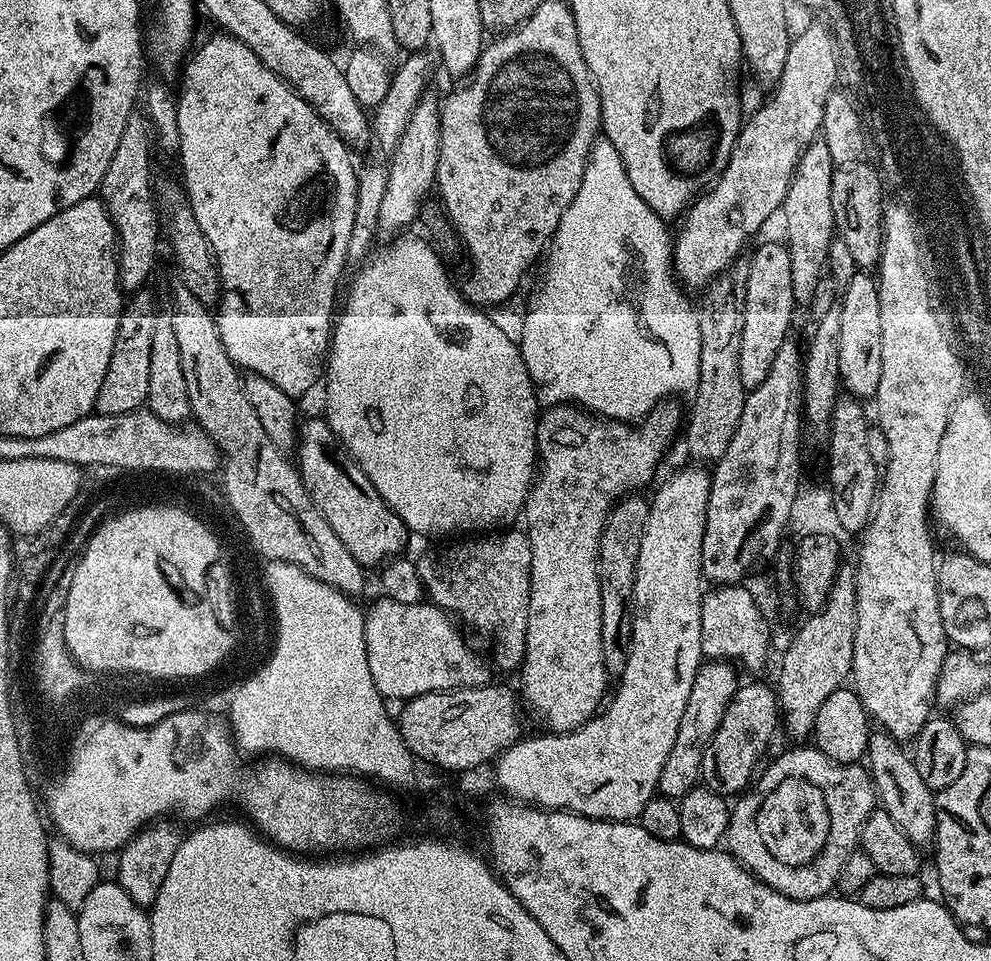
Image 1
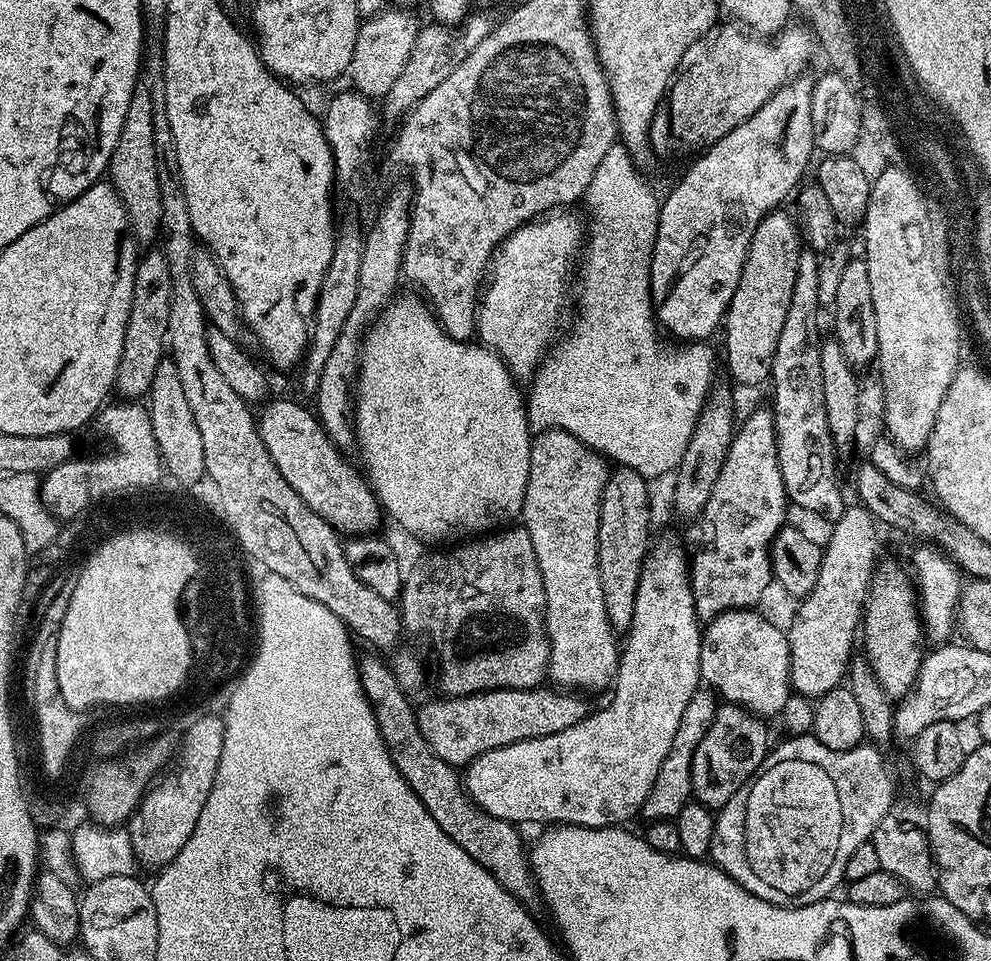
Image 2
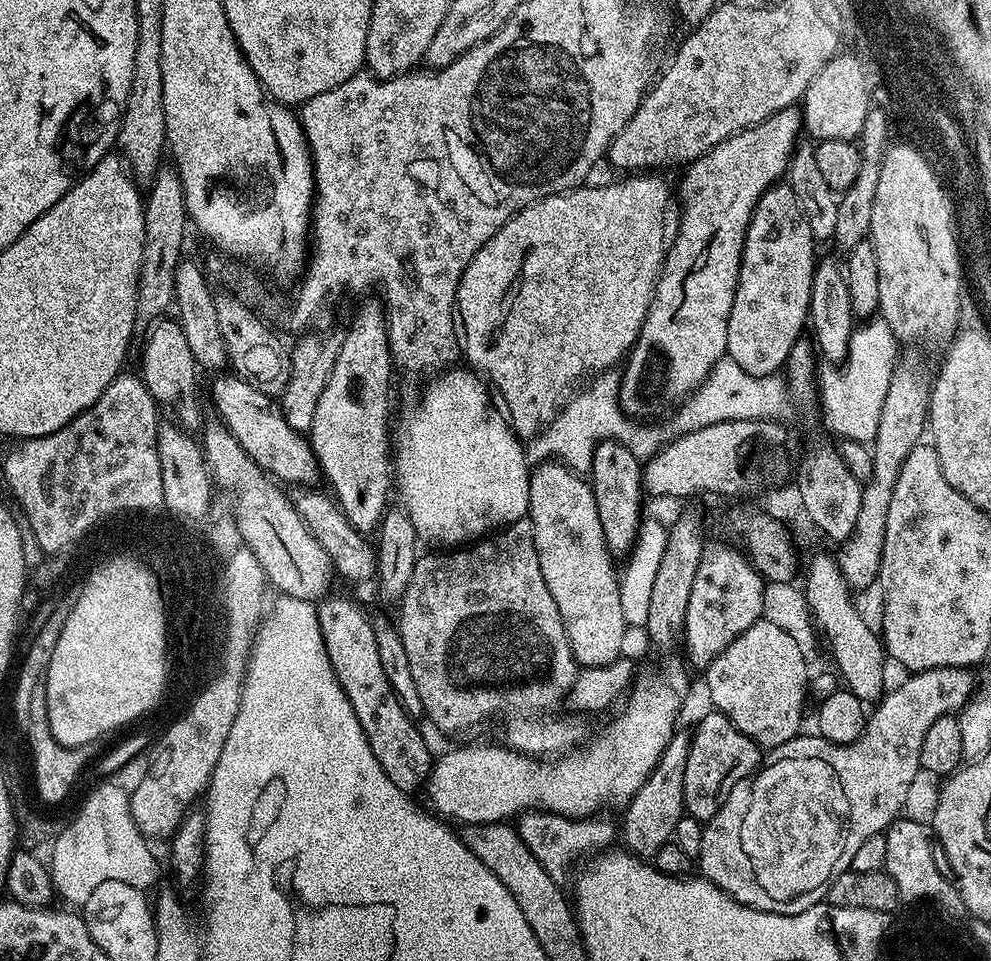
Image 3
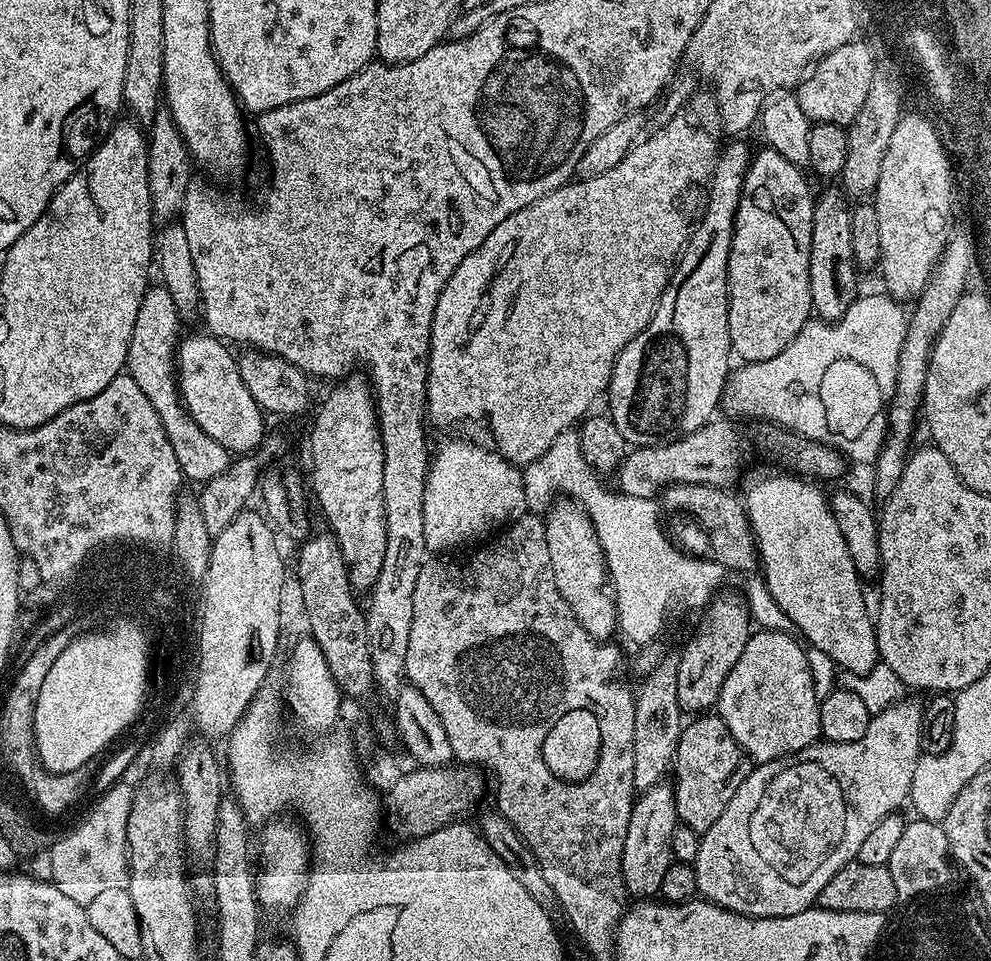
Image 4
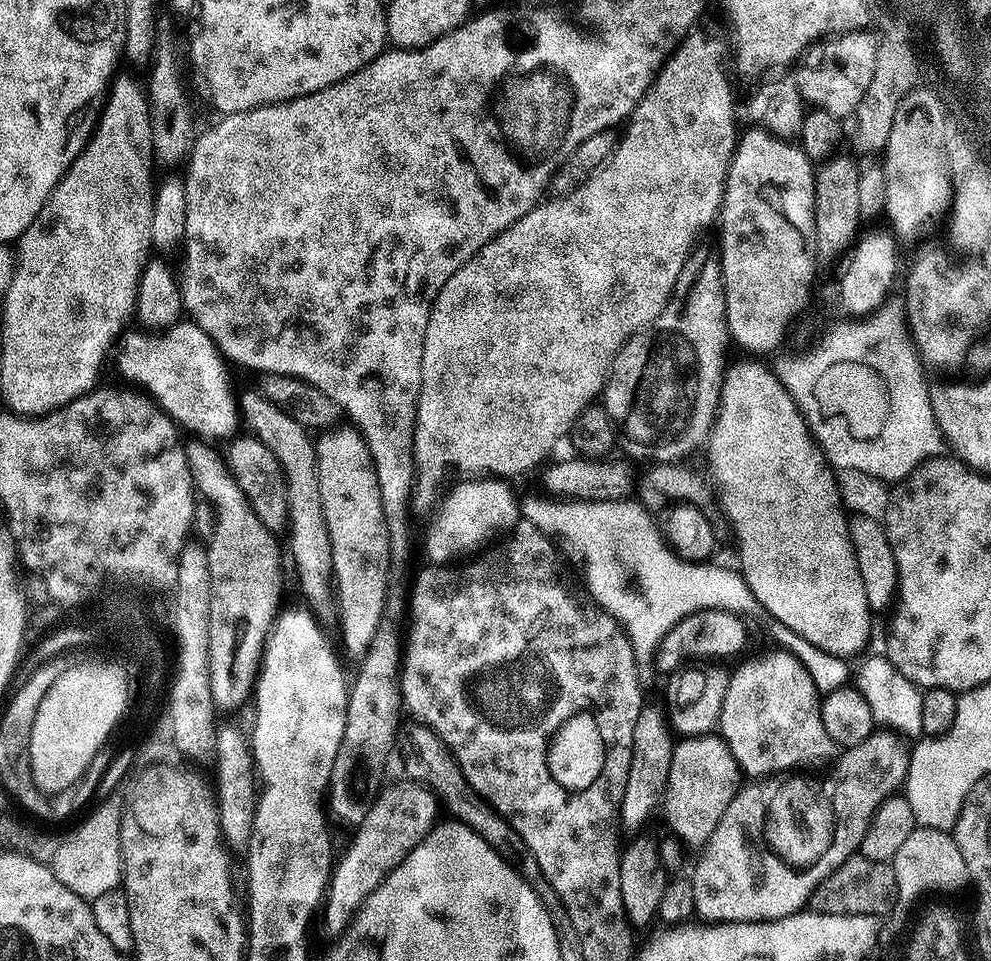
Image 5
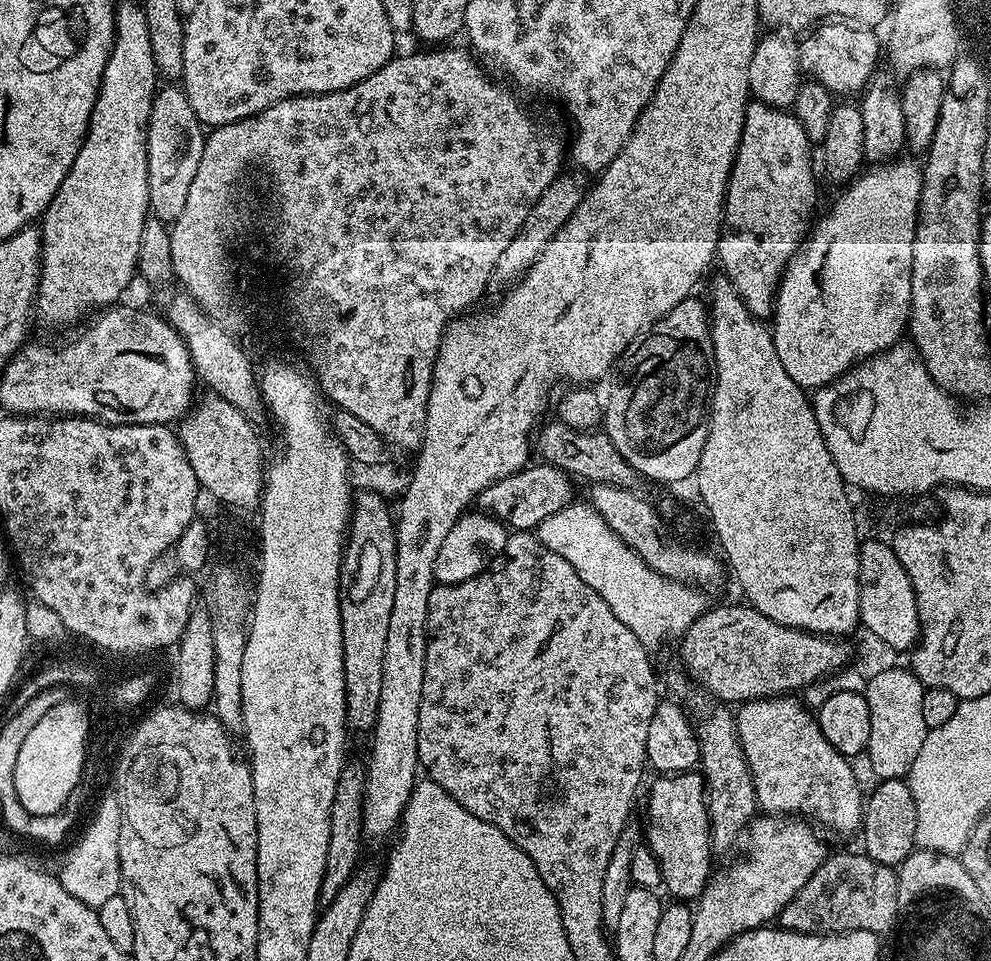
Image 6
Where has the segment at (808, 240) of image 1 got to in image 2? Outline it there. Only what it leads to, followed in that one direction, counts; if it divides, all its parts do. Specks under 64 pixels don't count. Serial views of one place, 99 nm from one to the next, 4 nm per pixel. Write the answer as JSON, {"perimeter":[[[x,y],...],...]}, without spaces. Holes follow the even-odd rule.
{"perimeter":[[[804,250],[798,258],[790,310],[786,310],[786,322],[782,334],[778,334],[778,346],[774,350],[770,410],[776,417],[778,460],[789,501],[802,510],[812,510],[814,514],[835,522],[843,514],[846,500],[840,489],[840,468],[836,465],[838,453],[826,418],[826,398],[822,395],[820,312],[818,256],[811,250]]]}

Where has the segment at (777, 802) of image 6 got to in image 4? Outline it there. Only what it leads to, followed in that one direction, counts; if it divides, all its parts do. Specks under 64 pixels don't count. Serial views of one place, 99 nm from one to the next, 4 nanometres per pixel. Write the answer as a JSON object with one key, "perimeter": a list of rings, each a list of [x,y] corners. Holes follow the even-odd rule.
{"perimeter":[[[756,630],[746,642],[742,658],[734,662],[734,670],[726,674],[726,682],[722,682],[722,690],[718,694],[714,708],[732,737],[738,742],[741,753],[747,759],[749,756],[752,762],[780,760],[784,756],[793,756],[798,750],[821,739],[820,700],[814,694],[814,678],[811,677],[807,656],[805,645],[795,635]]]}

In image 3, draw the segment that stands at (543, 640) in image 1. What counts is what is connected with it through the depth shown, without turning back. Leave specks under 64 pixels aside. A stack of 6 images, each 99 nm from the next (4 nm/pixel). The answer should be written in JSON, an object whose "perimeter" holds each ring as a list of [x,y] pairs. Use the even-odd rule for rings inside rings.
{"perimeter":[[[559,462],[535,465],[528,478],[530,498],[527,519],[532,521],[538,562],[542,566],[546,586],[550,586],[554,602],[558,602],[558,614],[562,614],[562,622],[576,663],[580,666],[595,666],[621,659],[624,635],[630,632],[630,625],[623,616],[618,572],[617,569],[616,572],[612,569],[614,556],[608,551],[604,541],[602,522],[598,518],[598,506],[594,502],[591,483],[585,477],[583,480],[578,473],[579,471]]]}

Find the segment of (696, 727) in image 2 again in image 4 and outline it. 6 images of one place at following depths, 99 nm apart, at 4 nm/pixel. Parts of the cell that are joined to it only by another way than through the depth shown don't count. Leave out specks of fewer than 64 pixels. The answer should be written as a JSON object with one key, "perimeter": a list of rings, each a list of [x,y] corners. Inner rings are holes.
{"perimeter":[[[671,783],[650,786],[633,799],[630,826],[626,826],[626,846],[622,850],[624,890],[629,897],[652,898],[659,893],[662,878],[674,862],[672,835],[677,826],[676,790]]]}

